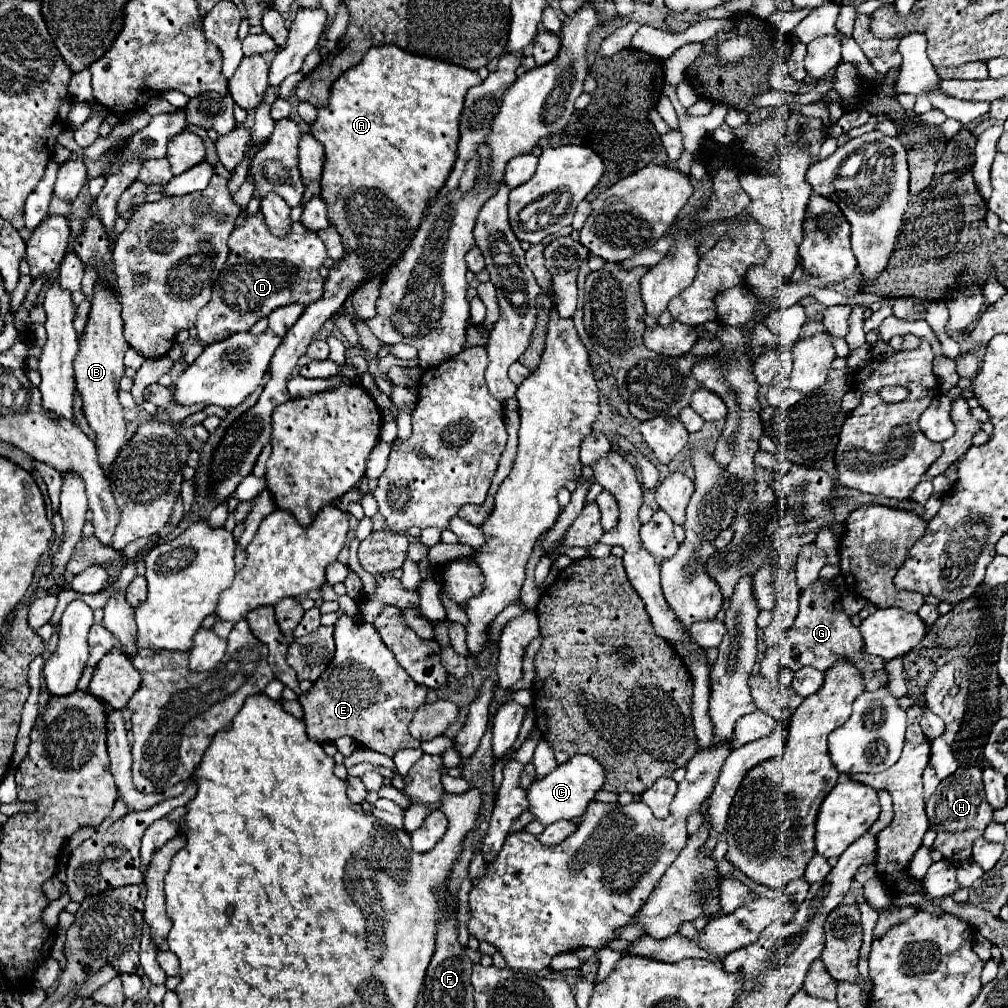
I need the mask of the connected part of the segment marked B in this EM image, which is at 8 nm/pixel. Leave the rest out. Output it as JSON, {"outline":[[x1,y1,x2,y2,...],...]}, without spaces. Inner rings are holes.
{"outline":[[100,284,94,286,94,302,90,310,90,318,84,330,84,336,80,338,80,350,76,356,74,372,76,372,76,388,82,396,82,410,88,420,88,426,96,434,96,452,98,462,102,470,110,470,114,464,118,452,126,444,126,420,122,406,118,402,118,382,124,376,124,352,130,348,122,334,122,316,120,316,120,302,112,292,106,288,100,288]]}

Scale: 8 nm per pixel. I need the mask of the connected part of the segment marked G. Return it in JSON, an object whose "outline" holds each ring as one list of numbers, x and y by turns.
{"outline":[[816,580,804,596,800,596,800,612,792,624,792,628,784,634,784,644,782,644,782,664,788,666,790,670,798,670,802,666,814,666,820,672,828,670,836,658,844,656,848,658,862,674,866,682,866,690,874,692,882,688,888,680,886,674,886,660,880,656,870,656,864,654,864,638,856,626,852,626,850,618,842,610,840,594,830,586,828,580]]}

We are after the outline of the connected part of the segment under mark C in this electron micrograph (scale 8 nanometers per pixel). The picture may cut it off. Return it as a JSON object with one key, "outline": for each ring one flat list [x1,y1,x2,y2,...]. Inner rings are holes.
{"outline":[[574,754,568,762,558,764,550,774,544,778,538,778,530,784,526,790,526,798,530,802,530,812,536,816,538,822,544,826,556,822,556,820,578,820,584,814,584,808,594,798,598,790,602,790,604,784,604,770,602,766,592,758,584,754]]}

